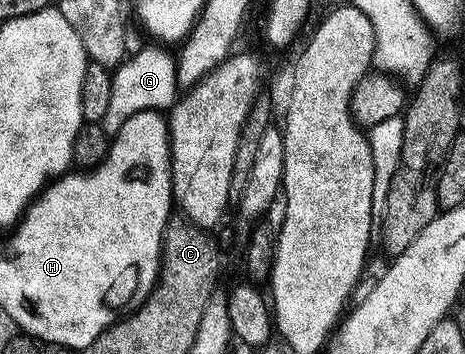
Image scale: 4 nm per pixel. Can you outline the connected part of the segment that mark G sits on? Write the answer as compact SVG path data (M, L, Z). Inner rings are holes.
M154 46L143 52L135 51L121 68L114 72L112 86L112 103L108 110L108 118L104 118L102 127L110 137L115 137L122 131L124 122L141 112L165 113L173 109L180 99L178 87L178 60L170 57L165 47Z

